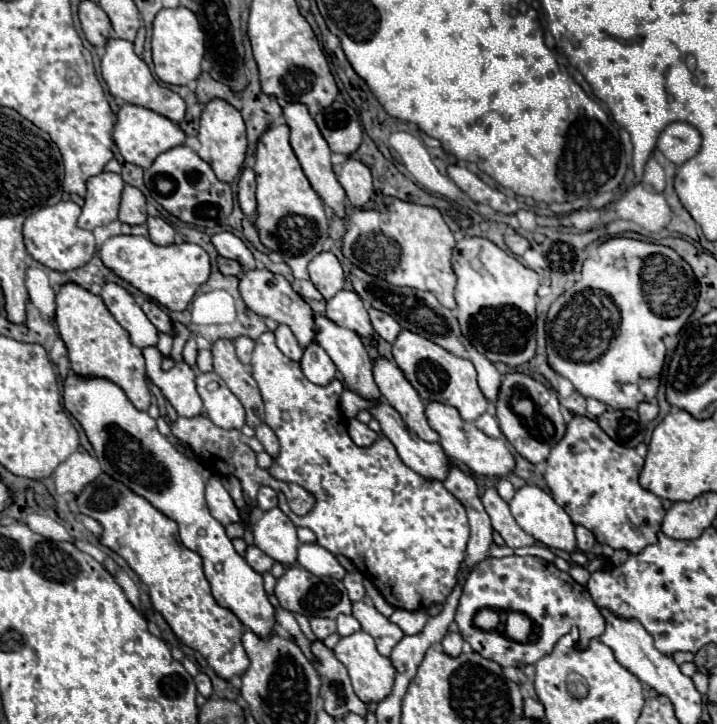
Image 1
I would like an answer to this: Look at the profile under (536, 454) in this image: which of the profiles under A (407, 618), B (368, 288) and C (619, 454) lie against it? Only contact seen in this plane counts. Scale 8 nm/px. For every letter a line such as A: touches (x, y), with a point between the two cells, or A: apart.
A: apart
B: touches (498, 390)
C: touches (557, 442)

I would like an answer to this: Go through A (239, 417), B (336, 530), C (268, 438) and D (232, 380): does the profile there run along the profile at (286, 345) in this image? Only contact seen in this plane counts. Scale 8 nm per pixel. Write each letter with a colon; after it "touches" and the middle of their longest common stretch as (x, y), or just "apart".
A: apart
B: touches (281, 349)
C: apart
D: apart

